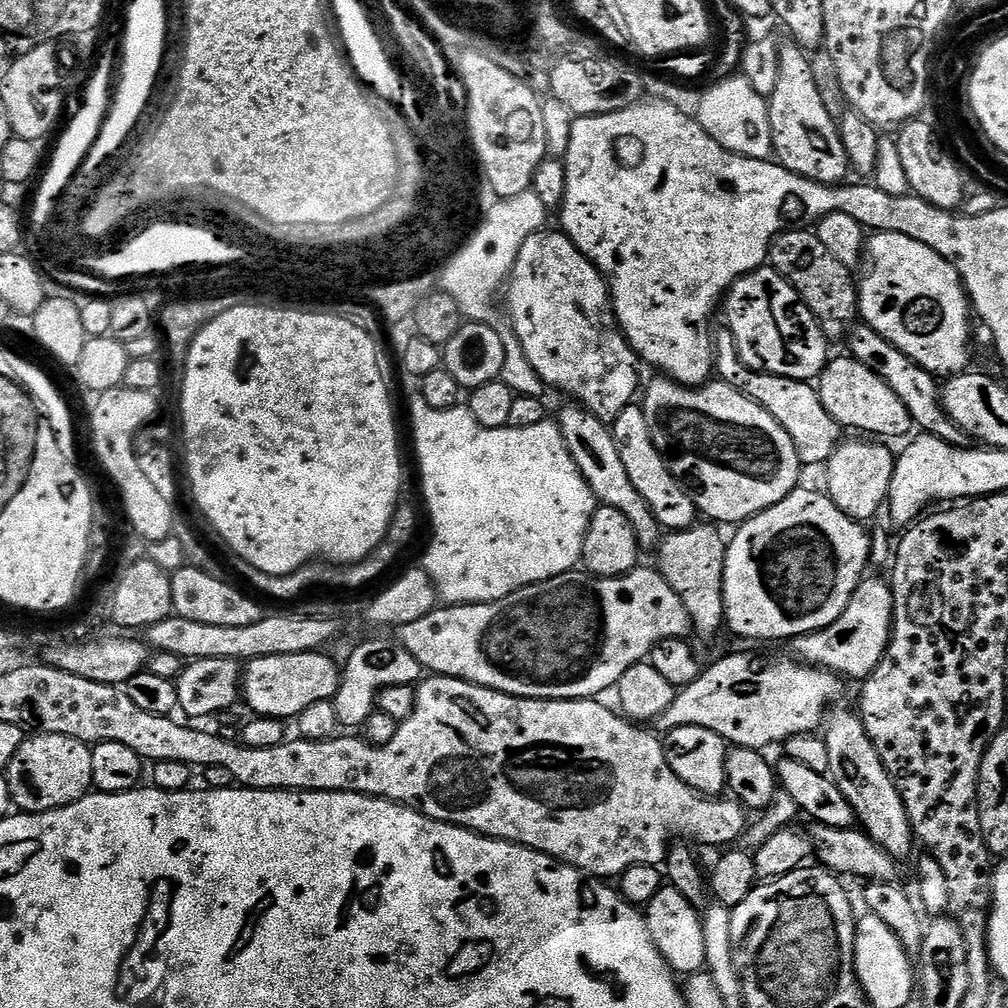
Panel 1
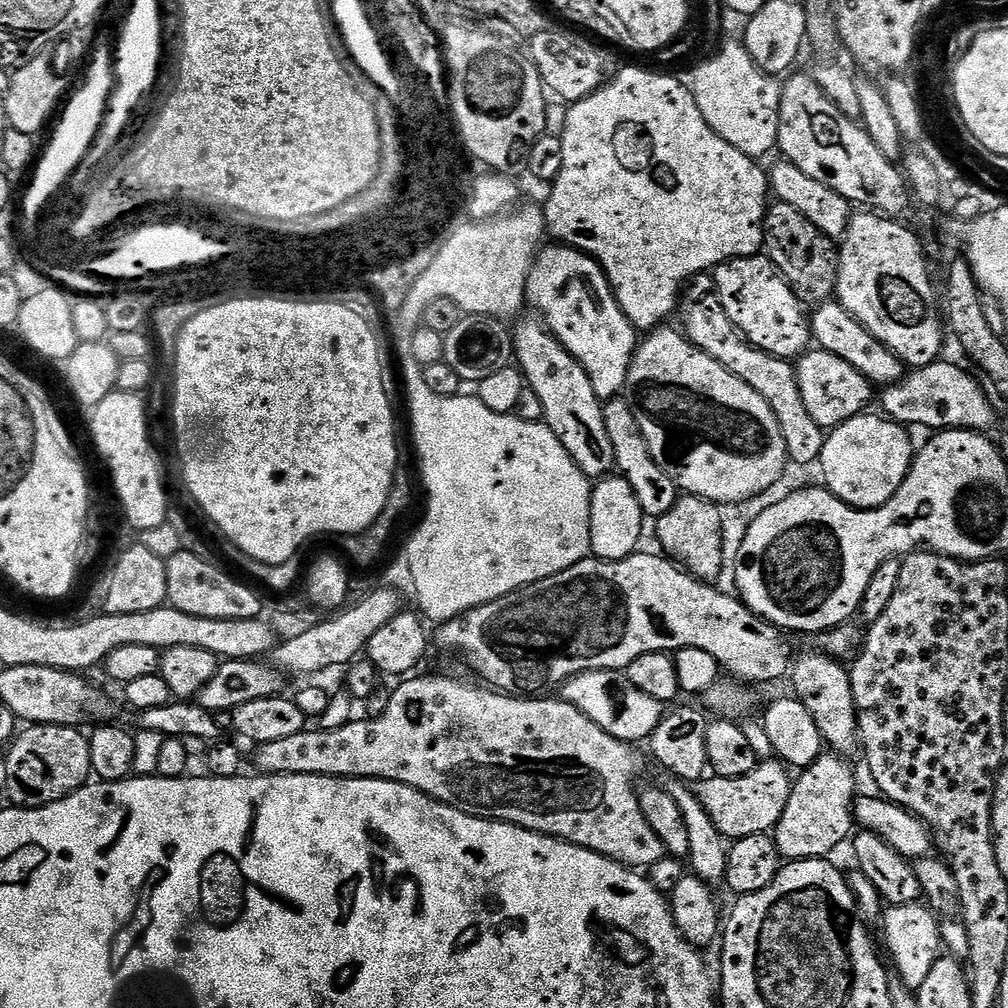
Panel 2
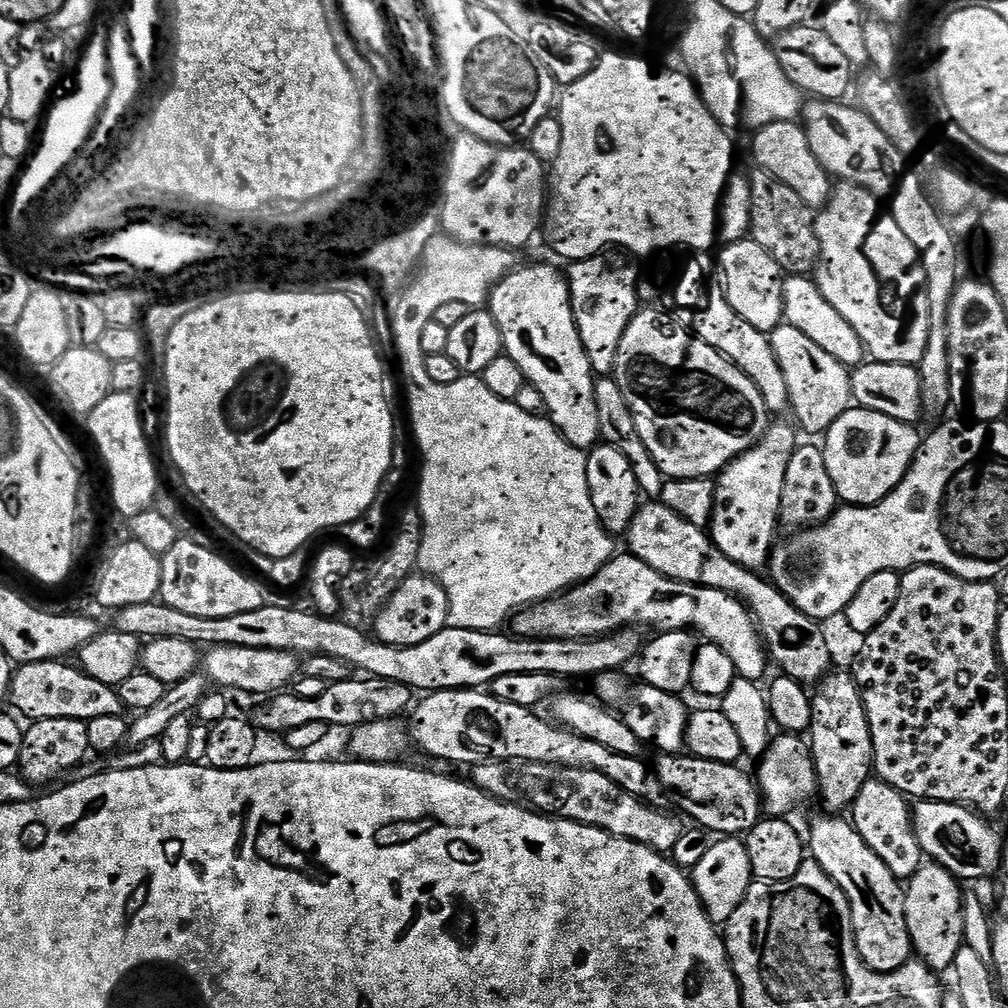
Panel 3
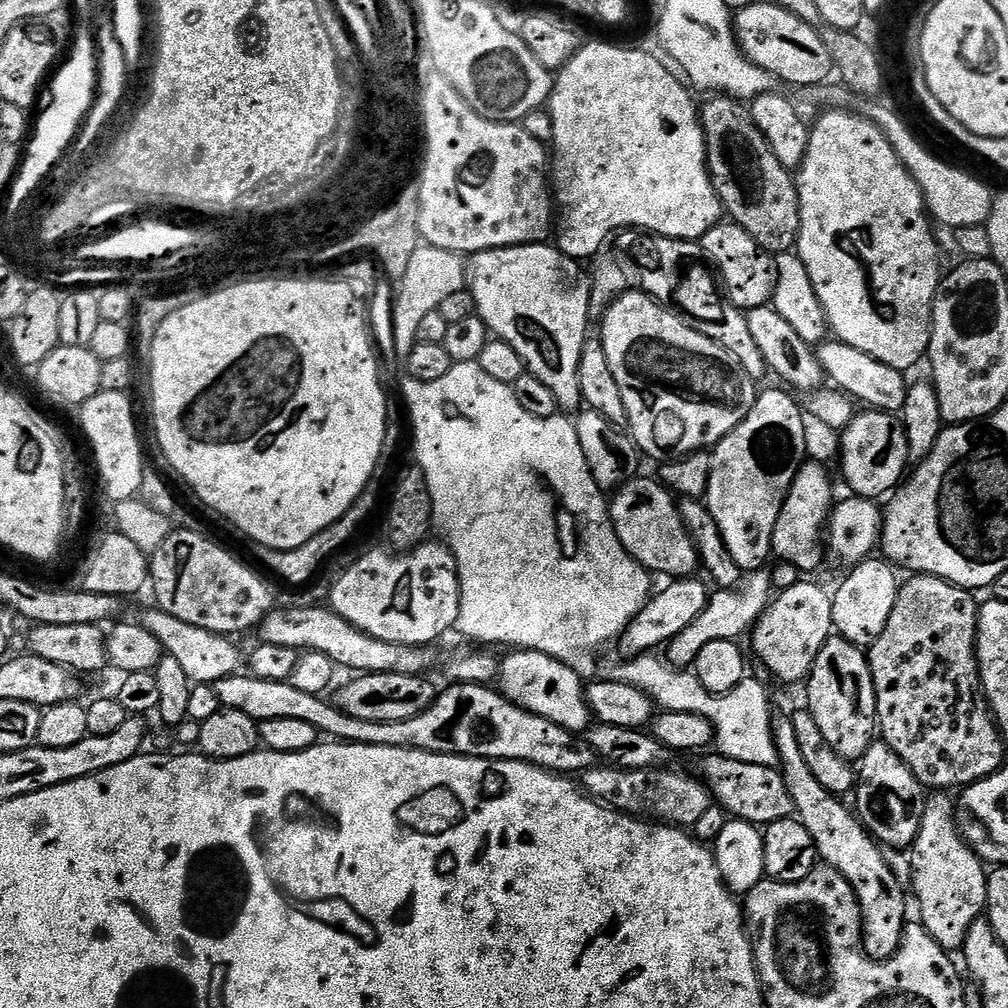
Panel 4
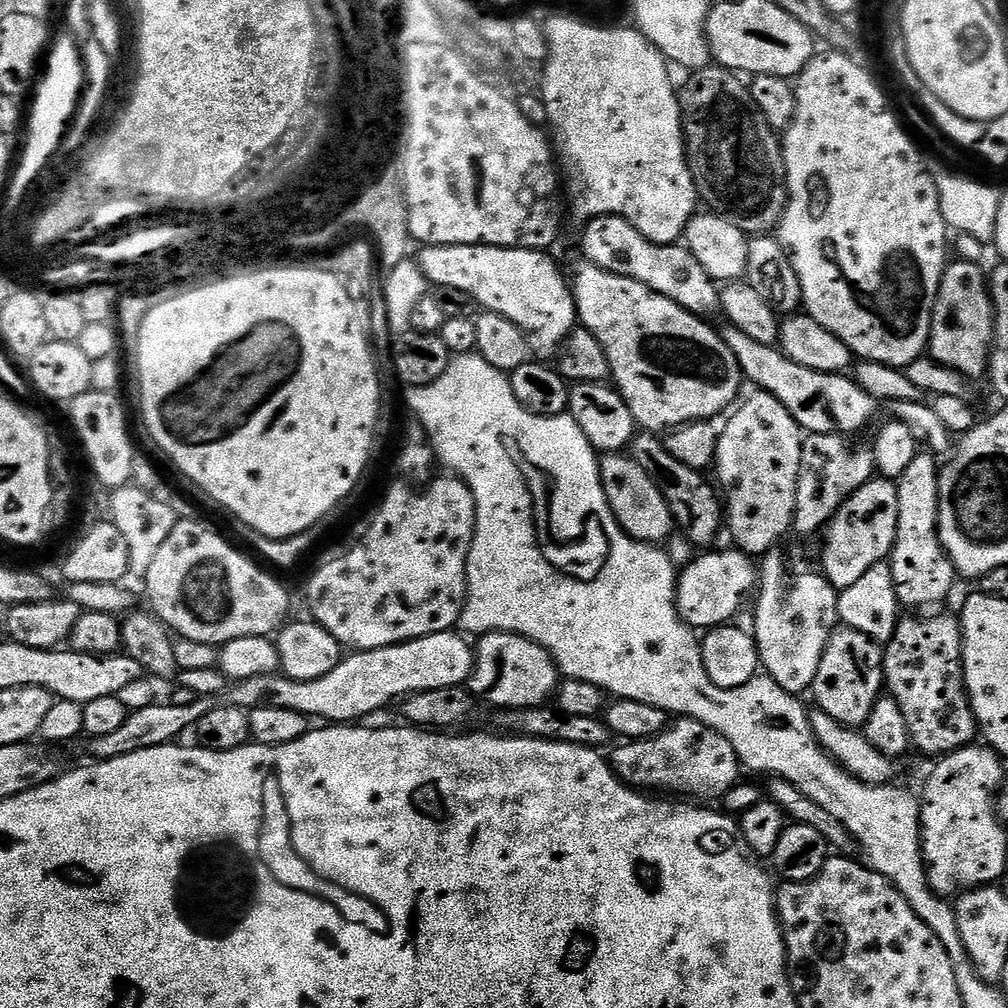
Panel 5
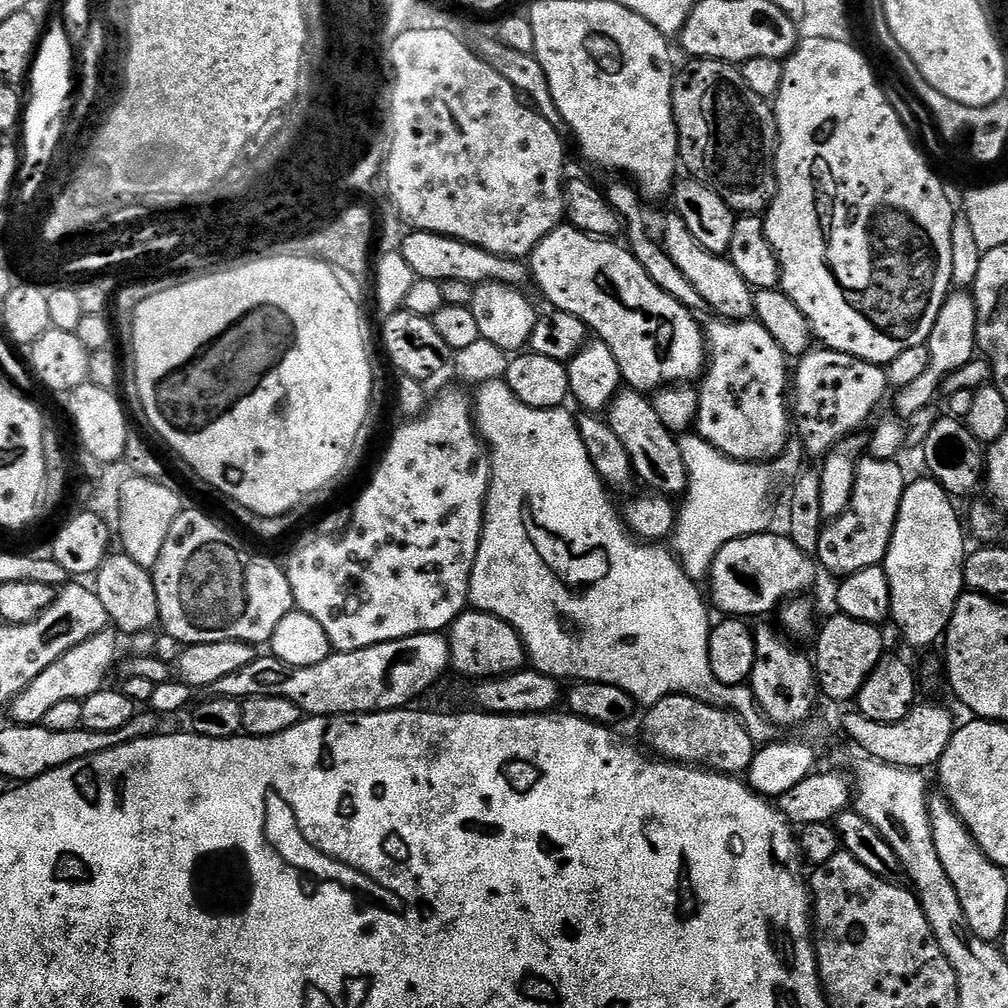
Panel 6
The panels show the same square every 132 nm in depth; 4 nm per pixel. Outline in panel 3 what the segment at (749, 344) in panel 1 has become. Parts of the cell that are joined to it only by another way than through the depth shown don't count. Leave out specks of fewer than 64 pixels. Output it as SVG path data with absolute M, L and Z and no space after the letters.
M751 238L736 240L733 244L723 245L719 249L718 272L722 277L724 293L738 318L750 322L754 330L771 334L784 318L784 277L778 262L758 246Z

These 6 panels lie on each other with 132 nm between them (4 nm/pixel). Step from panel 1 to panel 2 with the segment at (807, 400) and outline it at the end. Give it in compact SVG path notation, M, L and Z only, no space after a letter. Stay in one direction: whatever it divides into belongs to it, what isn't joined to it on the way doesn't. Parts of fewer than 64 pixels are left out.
M695 284L691 285L692 289L687 289L678 308L678 316L684 319L684 335L697 350L710 354L714 362L722 362L722 366L726 366L730 374L742 378L742 382L746 382L746 386L750 386L754 394L762 394L762 402L766 402L766 406L774 410L774 418L778 418L778 430L782 430L788 459L793 465L815 465L824 449L826 432L818 426L818 422L814 422L814 418L810 418L810 410L806 410L806 402L802 402L802 390L798 386L795 367L787 360L779 360L778 357L754 347L737 330L734 322L730 322L715 291L704 292L702 285Z

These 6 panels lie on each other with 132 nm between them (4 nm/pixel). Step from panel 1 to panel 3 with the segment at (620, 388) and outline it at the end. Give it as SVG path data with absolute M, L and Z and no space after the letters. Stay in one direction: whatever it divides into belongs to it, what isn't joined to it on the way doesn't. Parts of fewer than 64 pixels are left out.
M608 250L599 256L573 259L566 268L574 322L592 363L593 373L600 378L608 378L615 373L622 334L626 334L626 326L630 326L641 307L640 296L636 293L636 272L631 262L623 251Z

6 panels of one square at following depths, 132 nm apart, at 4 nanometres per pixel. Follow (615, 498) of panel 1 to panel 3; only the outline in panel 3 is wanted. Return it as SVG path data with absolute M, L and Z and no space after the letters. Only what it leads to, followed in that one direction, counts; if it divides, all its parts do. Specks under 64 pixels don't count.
M528 264L525 268L517 266L493 286L486 308L491 312L494 322L498 322L498 330L502 330L504 352L514 358L514 362L518 362L525 381L533 384L538 394L542 394L547 419L563 434L566 442L570 442L575 448L595 448L602 440L598 426L598 406L594 406L596 380L590 358L582 346L578 326L574 322L565 273L548 264Z

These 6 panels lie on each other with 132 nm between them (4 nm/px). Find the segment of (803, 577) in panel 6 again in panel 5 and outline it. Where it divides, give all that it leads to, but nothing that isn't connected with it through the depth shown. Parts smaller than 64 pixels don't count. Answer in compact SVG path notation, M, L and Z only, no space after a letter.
M708 550L685 565L676 582L676 609L694 630L711 630L727 625L740 612L744 599L753 595L758 584L758 568L753 557L739 550Z

